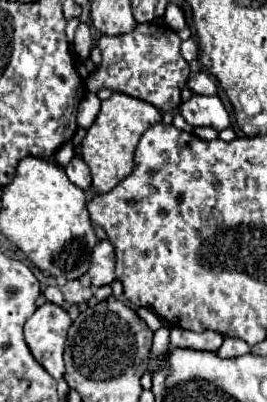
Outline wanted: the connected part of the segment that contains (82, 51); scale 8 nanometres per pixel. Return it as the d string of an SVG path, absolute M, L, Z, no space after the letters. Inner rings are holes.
M80 23L76 29L76 37L74 37L74 51L80 59L86 59L86 57L90 57L90 49L92 49L90 27L86 23Z

